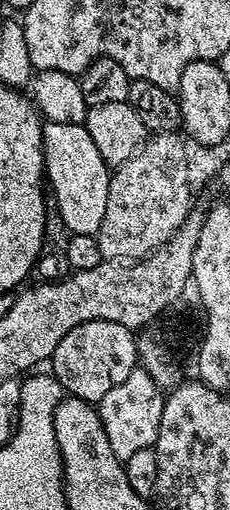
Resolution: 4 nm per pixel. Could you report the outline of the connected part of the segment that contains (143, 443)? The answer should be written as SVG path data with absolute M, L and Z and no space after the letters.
M138 365L127 375L123 383L107 391L103 399L97 403L97 410L110 440L111 449L122 463L131 459L131 455L135 455L136 452L156 446L159 421L165 406L164 398L162 390L150 373Z

